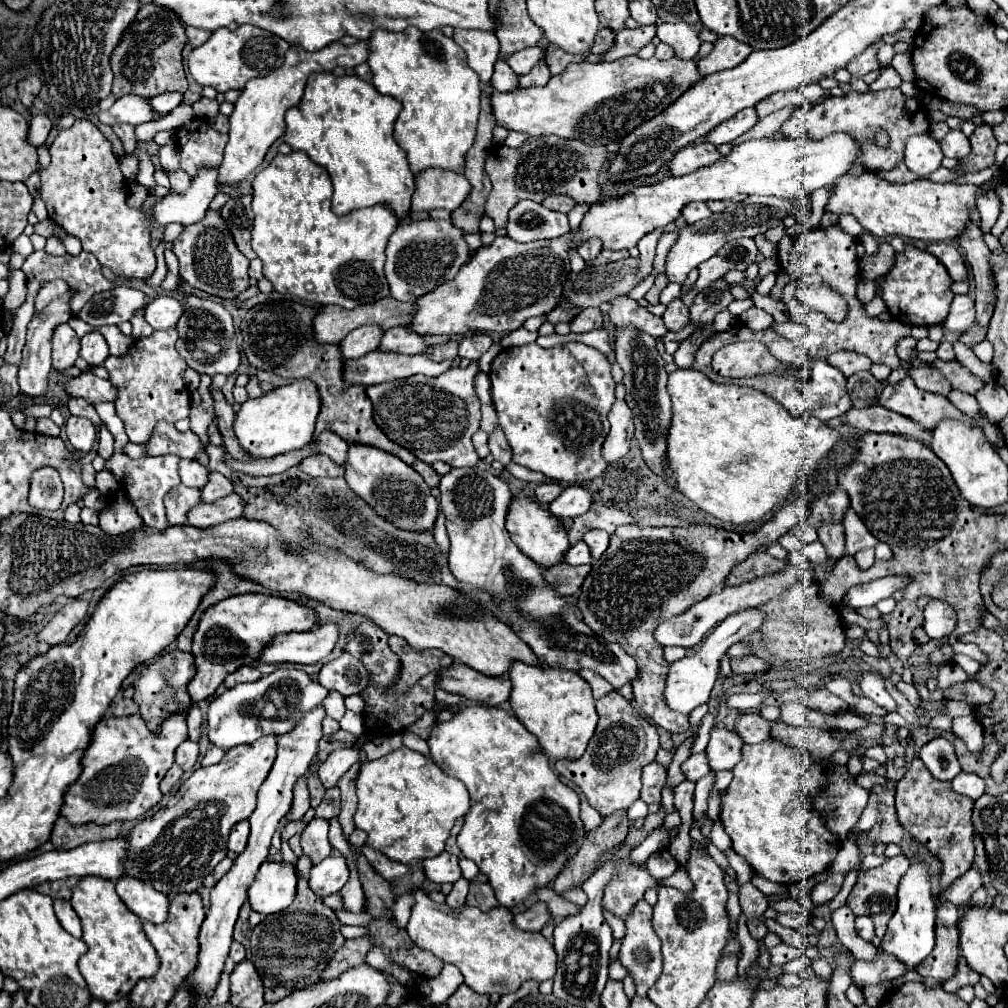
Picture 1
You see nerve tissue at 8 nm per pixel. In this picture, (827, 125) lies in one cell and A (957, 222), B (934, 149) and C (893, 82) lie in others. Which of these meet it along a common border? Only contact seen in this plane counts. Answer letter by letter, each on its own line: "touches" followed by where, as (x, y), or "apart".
A: touches (873, 171)
B: touches (910, 136)
C: touches (883, 89)

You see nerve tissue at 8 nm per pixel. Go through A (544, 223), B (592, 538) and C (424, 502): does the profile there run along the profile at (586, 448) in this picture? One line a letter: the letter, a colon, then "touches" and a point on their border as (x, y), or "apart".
A: apart
B: apart
C: apart

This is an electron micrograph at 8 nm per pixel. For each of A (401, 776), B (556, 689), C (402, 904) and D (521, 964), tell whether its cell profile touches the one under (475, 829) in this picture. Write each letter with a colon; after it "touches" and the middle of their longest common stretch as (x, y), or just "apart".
A: touches (458, 779)
B: touches (531, 734)
C: apart
D: touches (505, 906)

